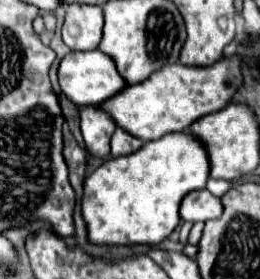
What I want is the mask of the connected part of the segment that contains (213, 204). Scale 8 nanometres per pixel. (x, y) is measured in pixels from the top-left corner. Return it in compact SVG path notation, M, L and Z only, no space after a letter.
M207 189L201 191L191 191L189 195L185 195L185 199L181 201L181 219L183 221L209 221L209 219L217 219L223 213L223 205L221 199L211 195Z

